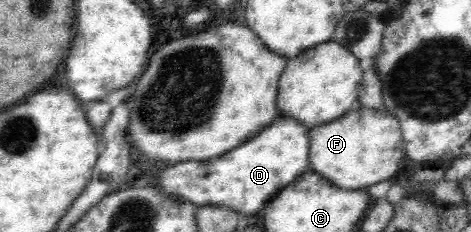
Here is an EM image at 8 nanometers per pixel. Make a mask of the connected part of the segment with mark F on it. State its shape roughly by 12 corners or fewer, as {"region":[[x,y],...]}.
{"region":[[357,104],[310,129],[309,168],[340,188],[401,173],[400,120]]}

